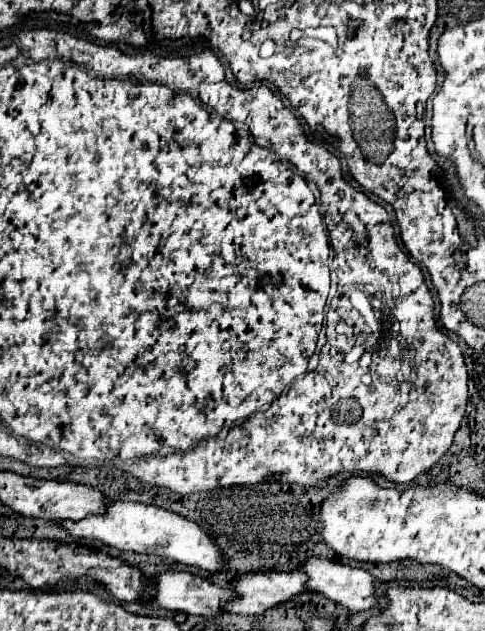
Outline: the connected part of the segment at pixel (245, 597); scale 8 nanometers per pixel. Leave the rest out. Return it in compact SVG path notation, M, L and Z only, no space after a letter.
M302 571L244 573L236 579L236 597L230 599L230 603L224 603L222 609L238 615L258 615L302 593L304 585L306 575Z

